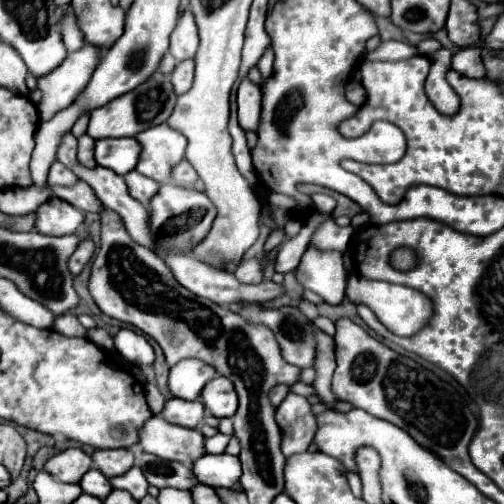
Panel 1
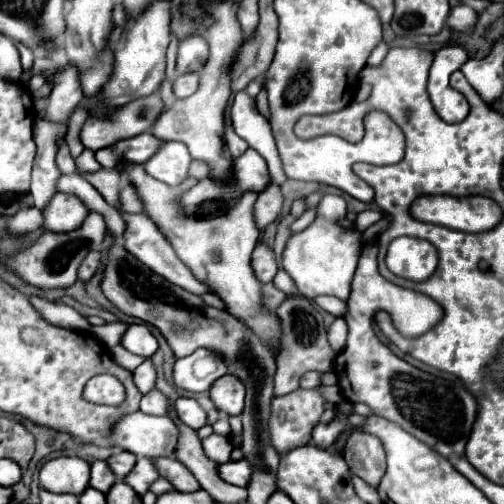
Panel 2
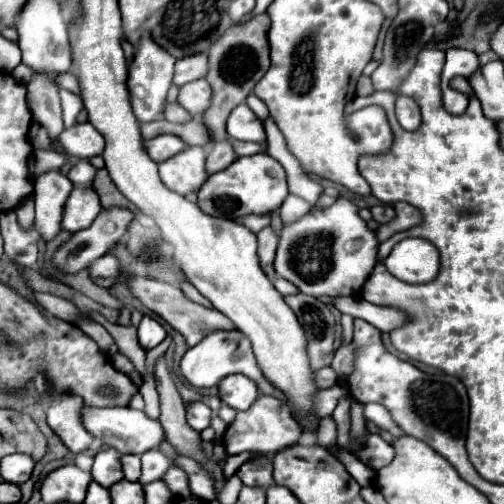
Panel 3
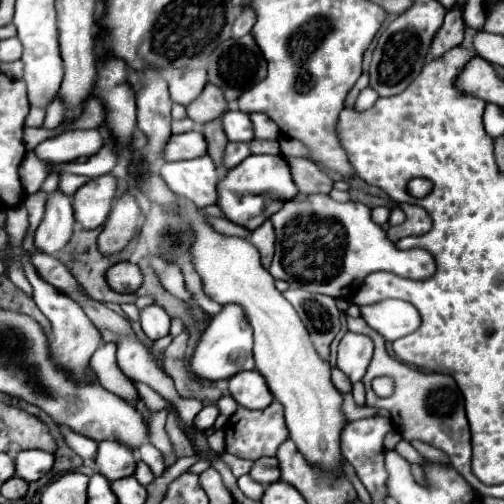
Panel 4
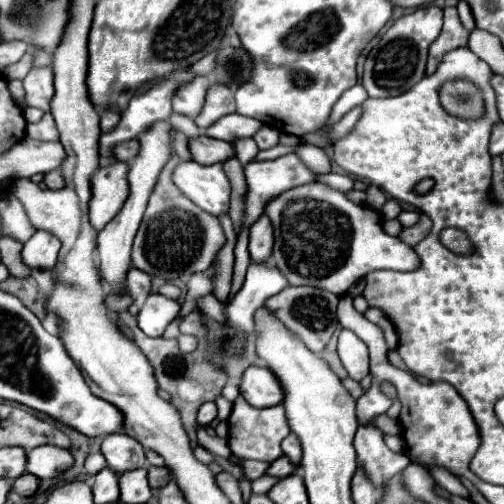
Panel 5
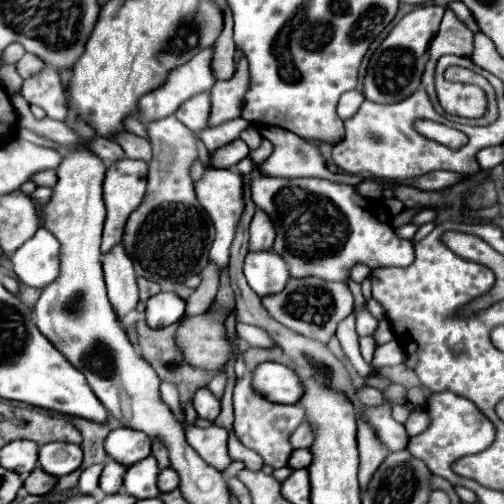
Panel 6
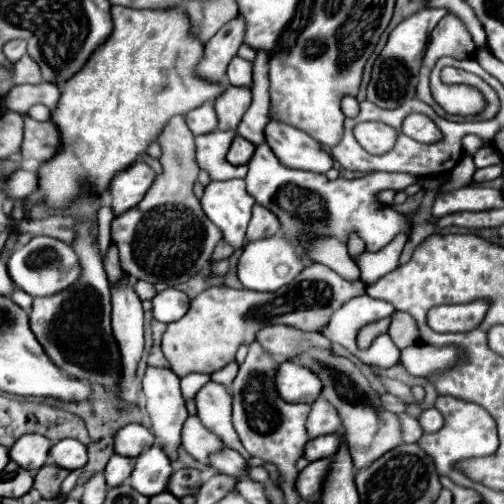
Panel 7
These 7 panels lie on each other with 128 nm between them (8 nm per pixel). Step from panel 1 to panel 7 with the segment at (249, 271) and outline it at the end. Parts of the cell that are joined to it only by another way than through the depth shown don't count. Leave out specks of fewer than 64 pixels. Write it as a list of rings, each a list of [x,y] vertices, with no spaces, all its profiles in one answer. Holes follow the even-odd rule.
[[[260,204],[254,206],[254,212],[252,212],[252,220],[250,220],[250,226],[248,226],[248,240],[260,240],[260,238],[268,238],[268,236],[274,236],[280,232],[280,222],[278,218],[268,210],[268,208],[262,208]]]

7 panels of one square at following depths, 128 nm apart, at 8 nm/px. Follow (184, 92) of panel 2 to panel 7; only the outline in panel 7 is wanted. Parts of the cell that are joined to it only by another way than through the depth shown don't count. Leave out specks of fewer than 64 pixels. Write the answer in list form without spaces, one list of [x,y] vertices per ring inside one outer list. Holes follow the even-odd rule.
[[[228,86],[228,92],[224,92],[224,96],[220,96],[220,100],[214,102],[214,108],[218,114],[218,128],[236,130],[244,112],[248,110],[250,102],[252,102],[250,90]]]

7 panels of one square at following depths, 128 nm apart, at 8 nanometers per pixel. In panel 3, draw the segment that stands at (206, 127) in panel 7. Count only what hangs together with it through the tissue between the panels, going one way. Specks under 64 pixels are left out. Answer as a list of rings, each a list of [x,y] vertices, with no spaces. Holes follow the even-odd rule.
[[[200,54],[200,56],[188,56],[188,60],[178,60],[176,62],[176,72],[174,72],[174,84],[180,88],[188,82],[200,80],[204,78],[208,72],[208,56]]]

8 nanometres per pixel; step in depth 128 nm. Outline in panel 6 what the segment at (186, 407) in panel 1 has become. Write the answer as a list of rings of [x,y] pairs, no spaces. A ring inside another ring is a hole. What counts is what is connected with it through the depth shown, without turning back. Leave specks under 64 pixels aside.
[[[200,388],[194,394],[194,408],[200,418],[214,422],[220,414],[220,400],[208,388]]]

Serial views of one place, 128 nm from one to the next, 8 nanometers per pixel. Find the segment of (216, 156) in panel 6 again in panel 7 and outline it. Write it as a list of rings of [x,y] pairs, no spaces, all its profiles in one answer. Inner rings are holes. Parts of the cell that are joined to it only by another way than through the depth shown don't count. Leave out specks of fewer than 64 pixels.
[[[236,134],[234,140],[232,140],[232,146],[228,150],[228,162],[230,164],[236,164],[236,166],[248,164],[248,160],[254,154],[254,150],[256,150],[256,146],[252,142],[248,142],[246,138],[242,138],[242,136]]]

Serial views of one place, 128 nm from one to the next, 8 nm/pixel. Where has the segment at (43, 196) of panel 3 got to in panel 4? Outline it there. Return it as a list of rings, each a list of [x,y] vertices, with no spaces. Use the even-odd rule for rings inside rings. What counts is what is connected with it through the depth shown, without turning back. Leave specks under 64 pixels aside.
[[[54,192],[46,200],[46,212],[42,224],[36,230],[34,244],[44,254],[58,254],[70,240],[75,227],[72,197]]]

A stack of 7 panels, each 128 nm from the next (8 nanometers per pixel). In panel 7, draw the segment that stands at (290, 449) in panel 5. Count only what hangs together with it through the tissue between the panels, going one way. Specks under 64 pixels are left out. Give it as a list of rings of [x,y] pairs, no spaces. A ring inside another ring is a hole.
[[[318,398],[318,400],[312,404],[312,412],[310,412],[310,416],[308,416],[306,428],[308,428],[310,438],[316,438],[316,436],[322,436],[322,434],[340,430],[340,428],[342,428],[342,420],[340,420],[336,408],[334,408],[328,400]]]

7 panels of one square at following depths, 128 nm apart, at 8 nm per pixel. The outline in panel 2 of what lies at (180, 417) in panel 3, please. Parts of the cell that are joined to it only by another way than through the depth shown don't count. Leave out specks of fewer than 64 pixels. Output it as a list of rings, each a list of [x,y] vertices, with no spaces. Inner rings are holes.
[[[168,404],[168,416],[174,420],[178,428],[178,444],[174,450],[174,456],[190,468],[190,472],[196,476],[200,486],[216,500],[216,502],[240,502],[246,498],[246,490],[240,486],[232,486],[226,480],[220,478],[218,462],[210,460],[202,448],[200,438],[196,436],[196,430],[184,428],[184,424],[178,420],[174,404]]]

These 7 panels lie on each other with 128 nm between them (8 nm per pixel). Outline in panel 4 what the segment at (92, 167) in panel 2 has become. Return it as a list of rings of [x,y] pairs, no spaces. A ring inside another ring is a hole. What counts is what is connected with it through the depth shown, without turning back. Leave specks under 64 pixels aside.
[[[68,172],[60,174],[60,182],[58,182],[58,192],[64,192],[66,196],[74,196],[76,190],[86,182],[86,176],[74,176]]]

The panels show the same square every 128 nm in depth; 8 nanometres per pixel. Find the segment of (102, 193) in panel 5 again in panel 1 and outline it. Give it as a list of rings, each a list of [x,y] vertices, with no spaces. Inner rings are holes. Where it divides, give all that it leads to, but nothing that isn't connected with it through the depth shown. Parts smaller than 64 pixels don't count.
[[[56,196],[48,198],[38,210],[36,210],[36,232],[52,234],[52,236],[64,236],[74,234],[78,226],[84,222],[84,214],[68,204],[66,200],[60,200]]]

